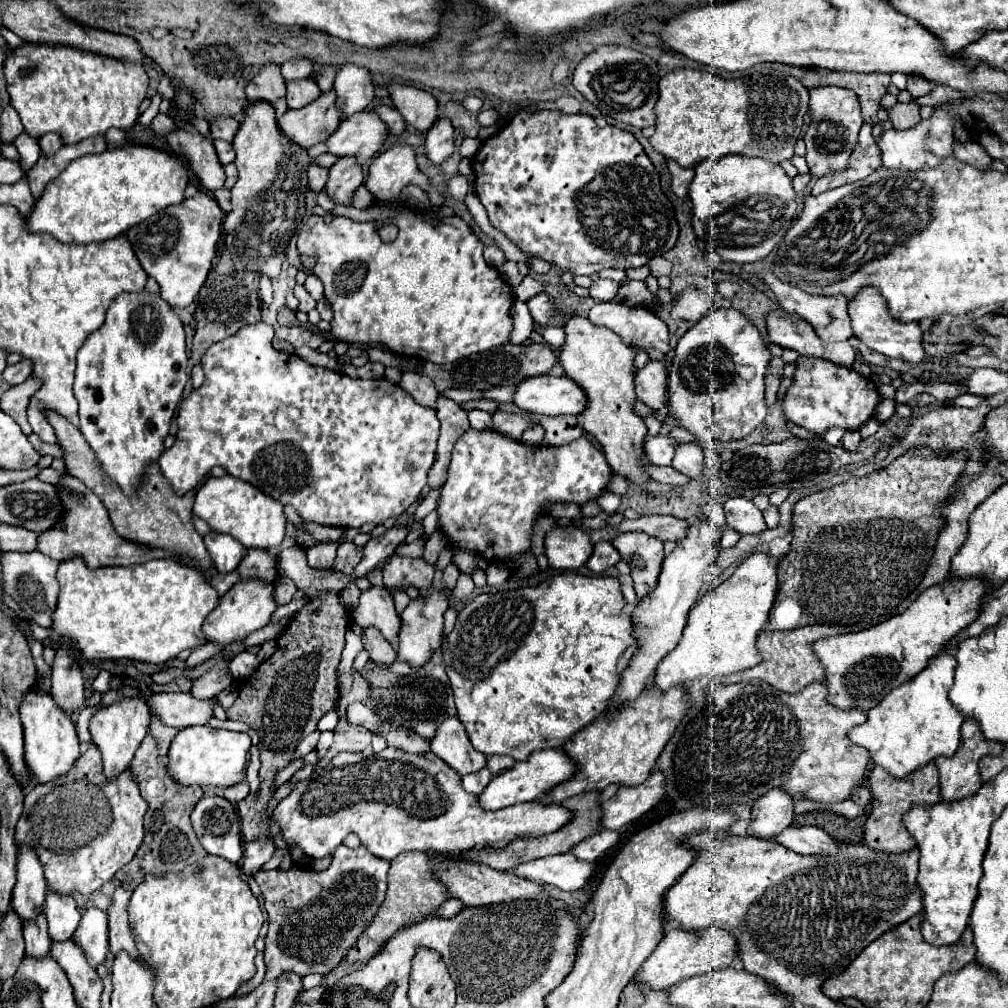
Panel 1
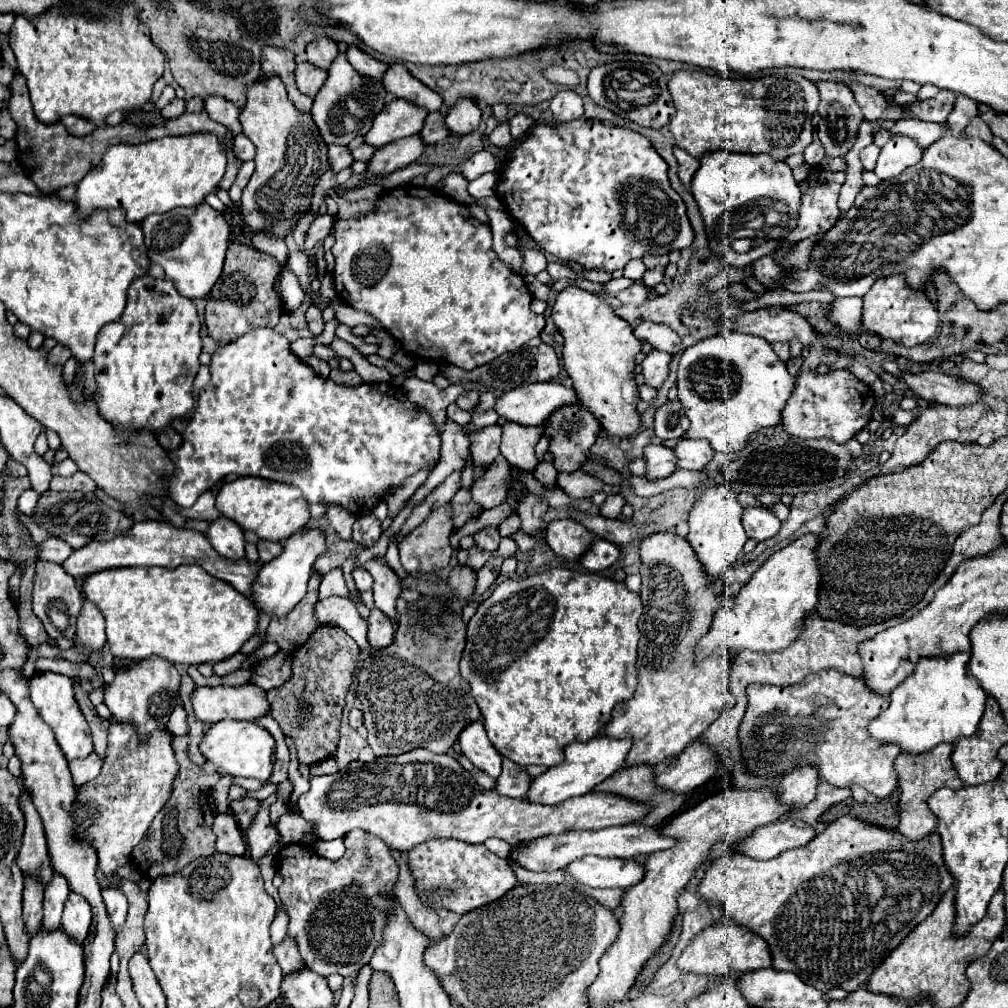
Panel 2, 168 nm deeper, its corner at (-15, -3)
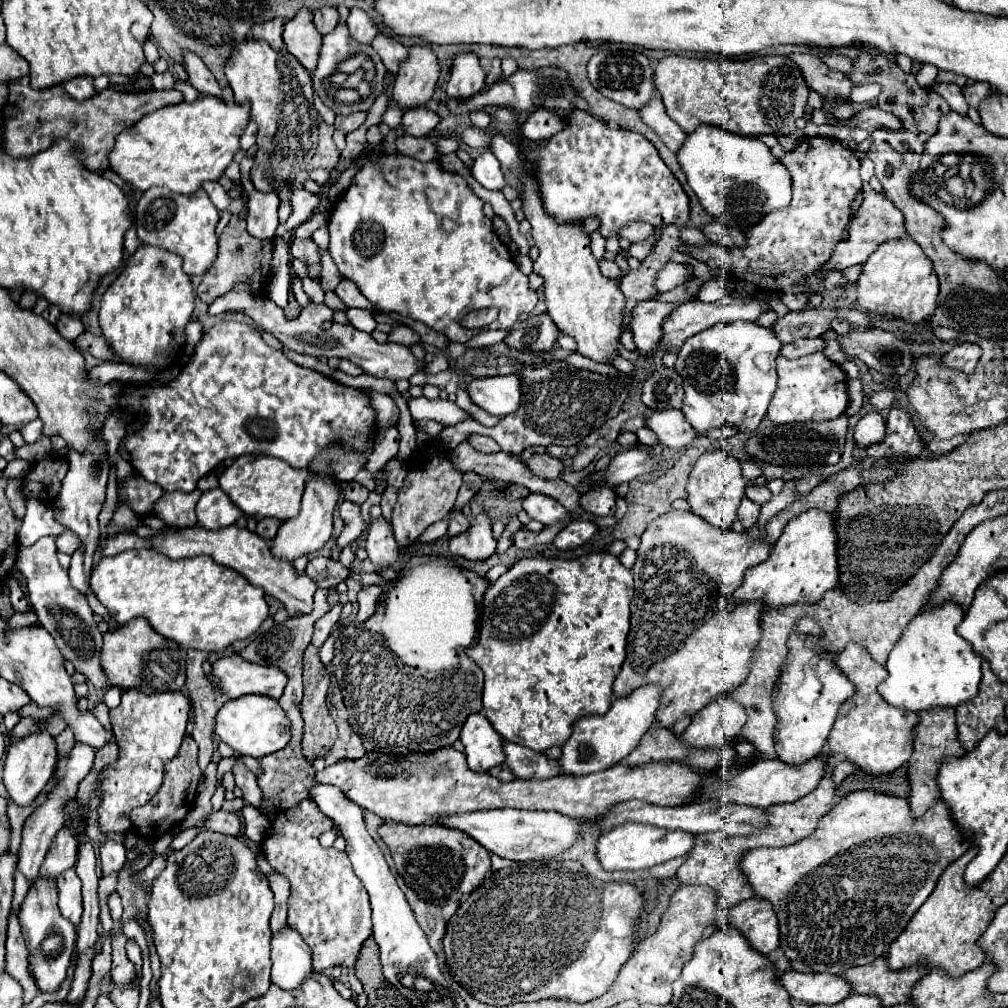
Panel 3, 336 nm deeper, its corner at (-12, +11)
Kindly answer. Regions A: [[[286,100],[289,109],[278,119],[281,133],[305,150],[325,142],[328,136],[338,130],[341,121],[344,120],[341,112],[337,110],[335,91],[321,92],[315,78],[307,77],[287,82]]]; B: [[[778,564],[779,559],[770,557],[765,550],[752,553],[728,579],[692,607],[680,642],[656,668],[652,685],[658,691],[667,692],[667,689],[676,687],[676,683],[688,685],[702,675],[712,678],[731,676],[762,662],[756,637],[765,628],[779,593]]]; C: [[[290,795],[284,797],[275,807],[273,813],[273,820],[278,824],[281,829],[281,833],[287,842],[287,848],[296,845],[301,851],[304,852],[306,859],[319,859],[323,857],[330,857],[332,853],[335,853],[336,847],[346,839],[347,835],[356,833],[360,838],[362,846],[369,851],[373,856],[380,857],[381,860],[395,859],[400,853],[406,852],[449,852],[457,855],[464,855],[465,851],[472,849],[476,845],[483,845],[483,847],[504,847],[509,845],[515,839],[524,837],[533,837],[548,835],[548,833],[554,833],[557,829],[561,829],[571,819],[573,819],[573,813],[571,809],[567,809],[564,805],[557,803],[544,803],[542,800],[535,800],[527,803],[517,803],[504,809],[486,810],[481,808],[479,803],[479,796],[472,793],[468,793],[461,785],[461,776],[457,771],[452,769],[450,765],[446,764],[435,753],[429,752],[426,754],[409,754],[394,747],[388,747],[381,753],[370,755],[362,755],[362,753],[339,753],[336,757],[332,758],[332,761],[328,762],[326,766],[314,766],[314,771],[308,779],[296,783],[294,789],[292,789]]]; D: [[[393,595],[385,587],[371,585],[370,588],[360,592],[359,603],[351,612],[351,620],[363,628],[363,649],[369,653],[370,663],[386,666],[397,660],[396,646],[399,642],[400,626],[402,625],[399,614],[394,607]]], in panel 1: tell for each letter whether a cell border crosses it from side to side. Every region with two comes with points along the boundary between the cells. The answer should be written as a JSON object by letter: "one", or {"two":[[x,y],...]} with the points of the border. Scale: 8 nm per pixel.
{"A":{"two":[[320,91],[316,98],[310,102],[298,108],[289,109]]},"B":"one","C":"one","D":{"two":[[363,629],[367,627],[377,628],[395,647]]}}

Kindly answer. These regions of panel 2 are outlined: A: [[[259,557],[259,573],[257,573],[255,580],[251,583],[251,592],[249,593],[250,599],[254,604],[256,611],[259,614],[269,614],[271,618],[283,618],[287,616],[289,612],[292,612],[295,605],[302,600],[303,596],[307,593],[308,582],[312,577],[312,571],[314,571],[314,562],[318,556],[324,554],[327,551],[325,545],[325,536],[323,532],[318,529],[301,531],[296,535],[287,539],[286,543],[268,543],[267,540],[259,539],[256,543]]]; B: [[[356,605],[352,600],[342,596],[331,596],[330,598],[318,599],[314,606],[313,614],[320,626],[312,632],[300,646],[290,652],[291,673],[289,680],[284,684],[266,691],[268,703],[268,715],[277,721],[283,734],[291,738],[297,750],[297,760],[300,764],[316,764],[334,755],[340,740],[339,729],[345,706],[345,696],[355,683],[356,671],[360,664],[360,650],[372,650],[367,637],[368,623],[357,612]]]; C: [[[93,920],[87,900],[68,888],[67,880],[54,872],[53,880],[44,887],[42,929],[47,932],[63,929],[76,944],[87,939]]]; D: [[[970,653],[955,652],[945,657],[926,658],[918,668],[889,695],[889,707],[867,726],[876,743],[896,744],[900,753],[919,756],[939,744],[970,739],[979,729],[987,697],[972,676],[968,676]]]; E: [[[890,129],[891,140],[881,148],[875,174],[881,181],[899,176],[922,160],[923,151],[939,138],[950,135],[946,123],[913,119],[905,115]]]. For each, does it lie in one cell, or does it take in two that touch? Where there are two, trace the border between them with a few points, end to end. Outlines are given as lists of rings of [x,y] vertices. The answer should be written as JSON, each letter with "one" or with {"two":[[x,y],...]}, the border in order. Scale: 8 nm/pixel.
{"A":{"two":[[283,544],[280,553],[269,562],[259,565]]},"B":{"two":[[320,624],[331,623],[338,625],[360,649]]},"C":{"two":[[71,890],[63,904],[61,914],[62,928]]},"D":"one","E":{"two":[[891,137],[895,134],[907,134],[923,149]]}}

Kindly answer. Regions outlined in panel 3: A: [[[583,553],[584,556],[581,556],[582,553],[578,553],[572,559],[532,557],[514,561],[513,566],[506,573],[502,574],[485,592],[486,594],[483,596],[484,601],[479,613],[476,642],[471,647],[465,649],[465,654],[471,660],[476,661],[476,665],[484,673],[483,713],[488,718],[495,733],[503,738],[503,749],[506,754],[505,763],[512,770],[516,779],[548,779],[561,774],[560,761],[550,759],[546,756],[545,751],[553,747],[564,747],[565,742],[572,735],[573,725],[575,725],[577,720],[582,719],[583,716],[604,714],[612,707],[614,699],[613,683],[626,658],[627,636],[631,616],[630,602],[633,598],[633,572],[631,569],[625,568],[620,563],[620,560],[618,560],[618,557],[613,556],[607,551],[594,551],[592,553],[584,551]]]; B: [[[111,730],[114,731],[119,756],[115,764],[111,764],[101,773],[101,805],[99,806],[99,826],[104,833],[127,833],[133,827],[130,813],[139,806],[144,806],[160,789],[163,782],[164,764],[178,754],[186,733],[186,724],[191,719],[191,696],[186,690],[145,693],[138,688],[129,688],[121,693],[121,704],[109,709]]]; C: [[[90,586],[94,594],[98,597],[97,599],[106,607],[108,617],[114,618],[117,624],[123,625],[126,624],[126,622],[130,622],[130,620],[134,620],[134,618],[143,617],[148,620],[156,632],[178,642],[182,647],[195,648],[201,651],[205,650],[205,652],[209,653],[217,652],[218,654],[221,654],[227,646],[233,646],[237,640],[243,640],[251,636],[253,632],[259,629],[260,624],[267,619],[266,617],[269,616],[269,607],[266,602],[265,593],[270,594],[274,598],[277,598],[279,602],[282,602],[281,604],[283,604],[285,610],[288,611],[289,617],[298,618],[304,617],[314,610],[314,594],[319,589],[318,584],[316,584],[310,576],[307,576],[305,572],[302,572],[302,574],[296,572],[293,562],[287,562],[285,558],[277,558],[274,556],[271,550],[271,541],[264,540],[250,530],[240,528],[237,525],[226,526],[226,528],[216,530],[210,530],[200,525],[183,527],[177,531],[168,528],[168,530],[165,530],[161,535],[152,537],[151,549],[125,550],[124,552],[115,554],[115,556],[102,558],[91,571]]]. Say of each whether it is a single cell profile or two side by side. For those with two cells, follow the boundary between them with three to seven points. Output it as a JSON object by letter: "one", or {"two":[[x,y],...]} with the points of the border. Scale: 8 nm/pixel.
{"A":{"two":[[503,741],[525,745],[530,749],[544,753]]},"B":"one","C":{"two":[[151,549],[173,559],[207,554],[217,563],[235,569],[265,592]]}}

